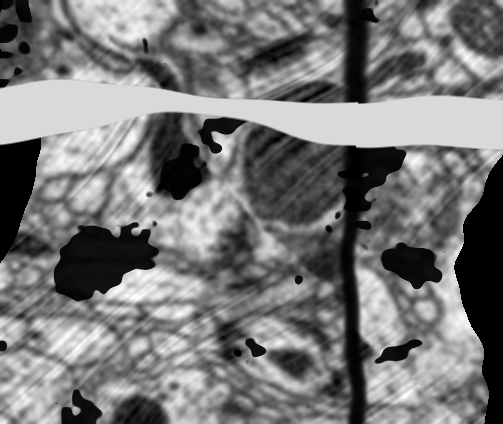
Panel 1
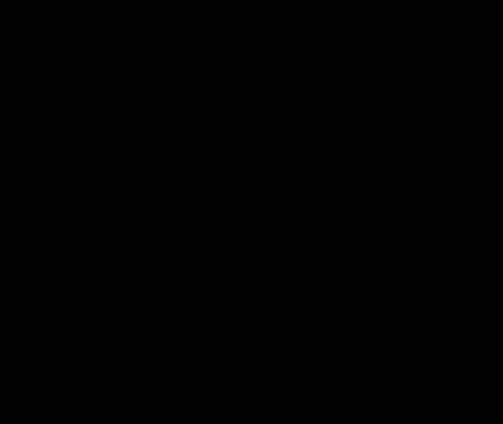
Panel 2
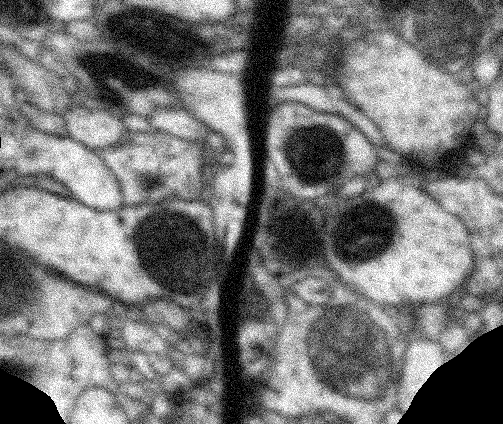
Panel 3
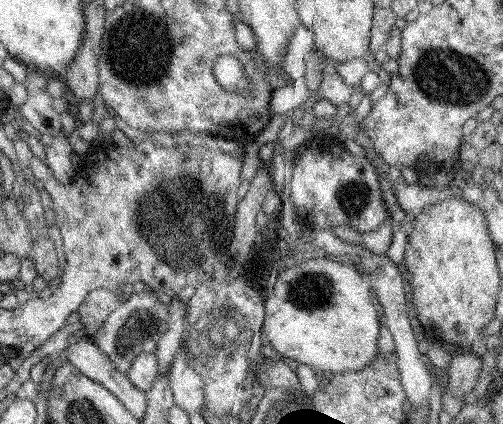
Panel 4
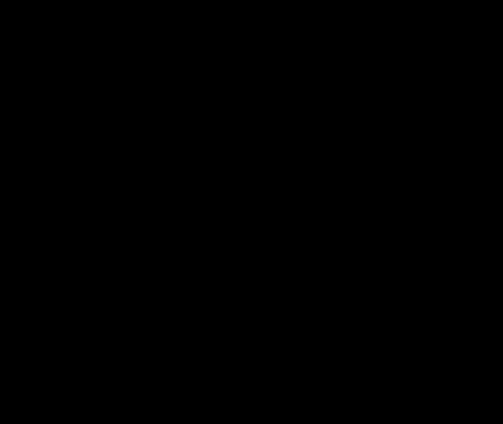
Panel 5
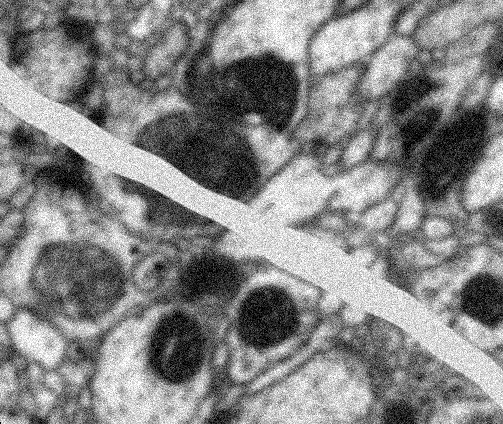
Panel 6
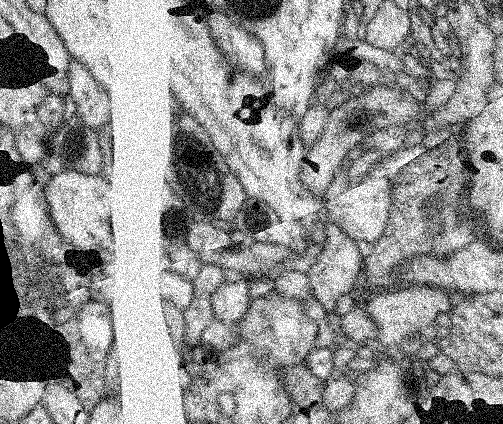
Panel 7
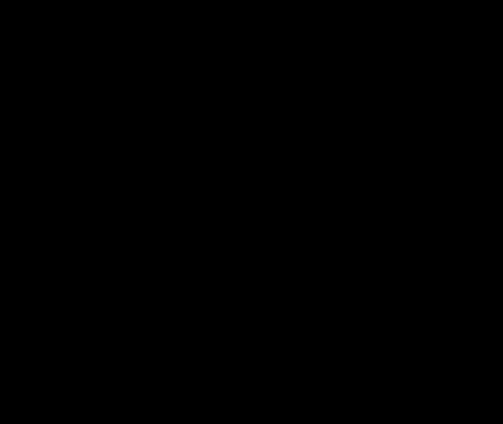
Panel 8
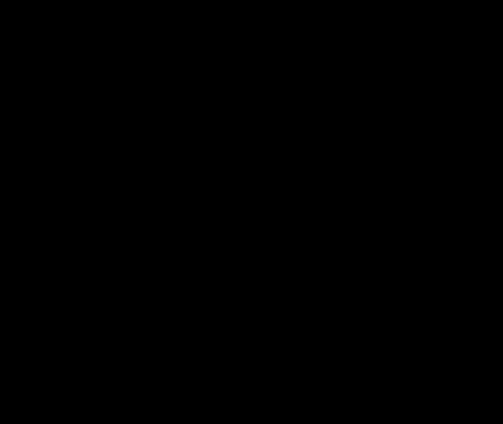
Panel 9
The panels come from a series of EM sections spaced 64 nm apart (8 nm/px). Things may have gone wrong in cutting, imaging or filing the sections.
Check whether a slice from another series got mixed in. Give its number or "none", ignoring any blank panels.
7

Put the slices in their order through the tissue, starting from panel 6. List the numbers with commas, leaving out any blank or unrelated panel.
6, 3, 1, 4

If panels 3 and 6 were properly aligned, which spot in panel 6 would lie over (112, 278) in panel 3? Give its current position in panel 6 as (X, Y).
(245, 21)

